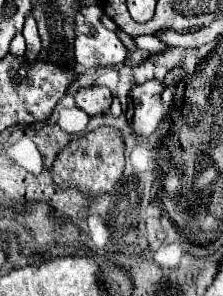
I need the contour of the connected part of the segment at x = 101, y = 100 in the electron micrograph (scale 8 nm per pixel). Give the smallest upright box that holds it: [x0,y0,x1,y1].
[75,87,111,115]

